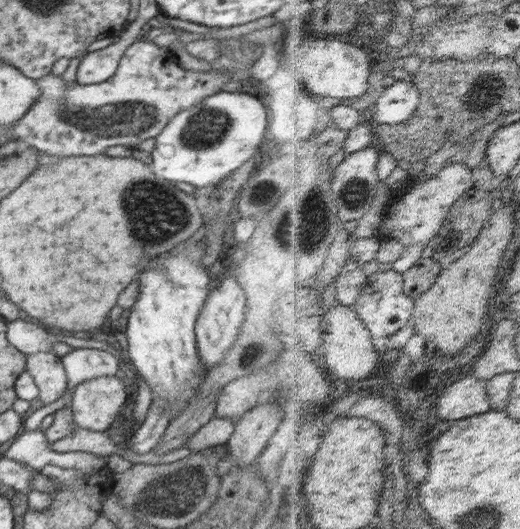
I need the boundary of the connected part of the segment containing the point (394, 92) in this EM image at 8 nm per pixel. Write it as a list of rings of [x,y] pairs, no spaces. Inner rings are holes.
[[[410,80],[388,82],[385,91],[375,104],[377,122],[382,124],[403,124],[415,116],[421,104],[421,92]]]

